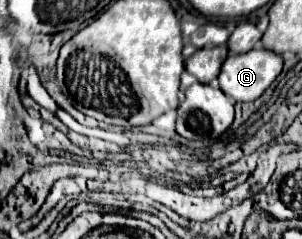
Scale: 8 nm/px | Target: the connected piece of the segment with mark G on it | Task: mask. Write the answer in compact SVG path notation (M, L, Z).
M256 46L246 54L230 54L218 76L220 88L236 102L252 102L278 78L282 66L284 60L264 46Z

